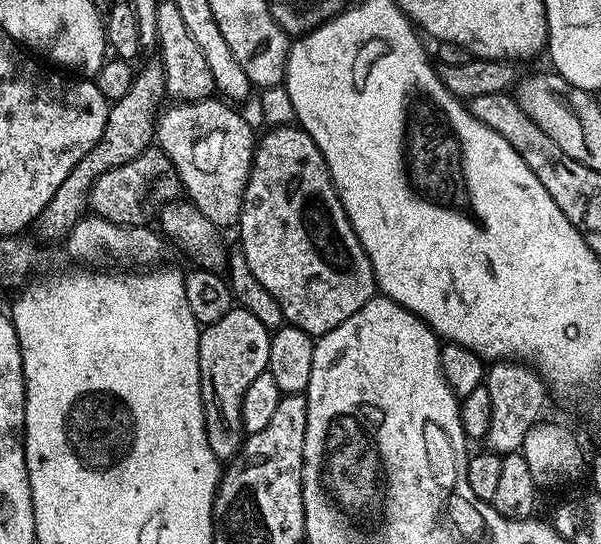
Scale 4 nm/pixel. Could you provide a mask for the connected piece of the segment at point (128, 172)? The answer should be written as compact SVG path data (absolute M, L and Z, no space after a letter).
M150 148L129 163L114 167L99 175L89 191L88 207L94 215L114 224L144 225L164 199L163 192L178 189L180 182L169 167L167 156L158 148Z

